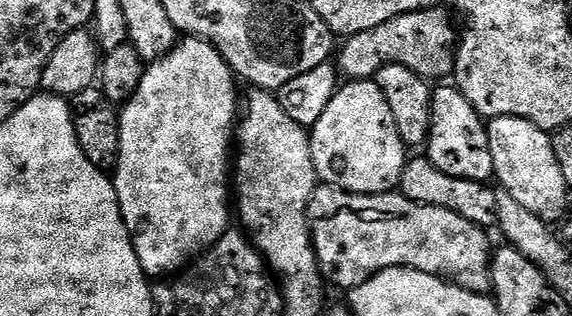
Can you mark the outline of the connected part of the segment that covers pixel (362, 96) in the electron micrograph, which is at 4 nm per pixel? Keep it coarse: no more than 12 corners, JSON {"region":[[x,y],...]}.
{"region":[[376,80],[311,127],[315,172],[349,194],[401,185],[407,147]]}

